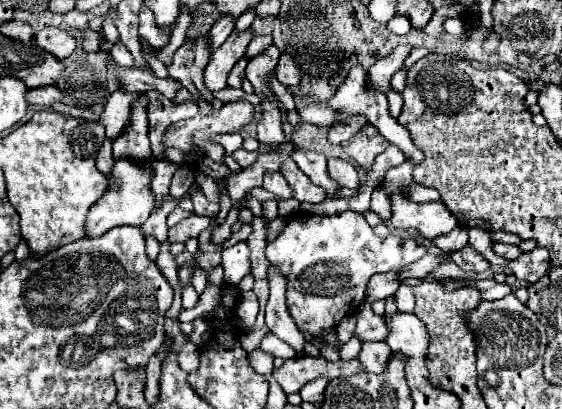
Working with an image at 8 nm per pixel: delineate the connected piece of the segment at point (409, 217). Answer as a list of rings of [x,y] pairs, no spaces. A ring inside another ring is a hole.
[[[392,194],[392,226],[396,230],[408,232],[418,230],[418,234],[426,240],[434,240],[452,232],[458,226],[458,220],[446,208],[442,200],[416,204],[408,200],[404,194]]]

